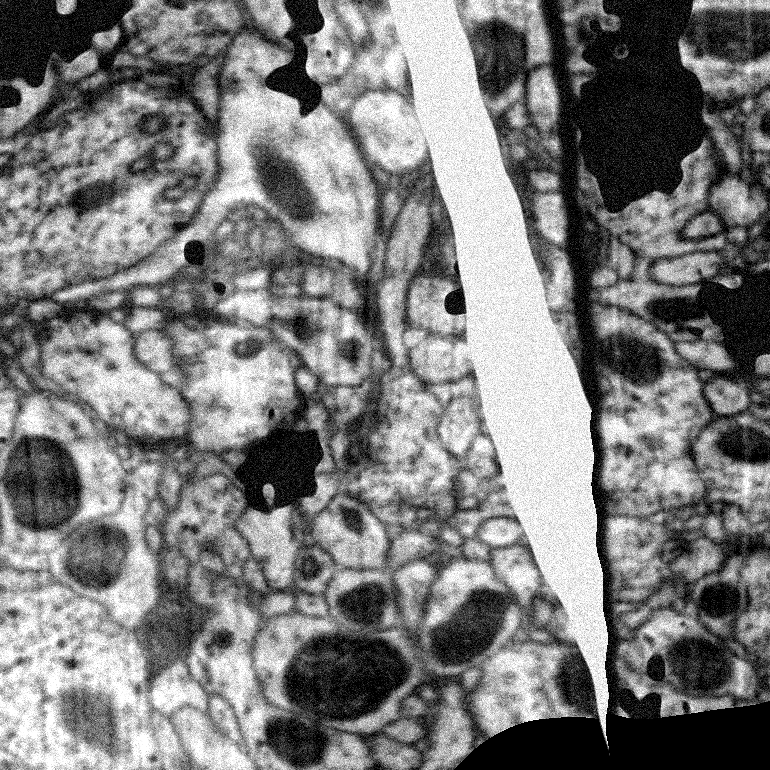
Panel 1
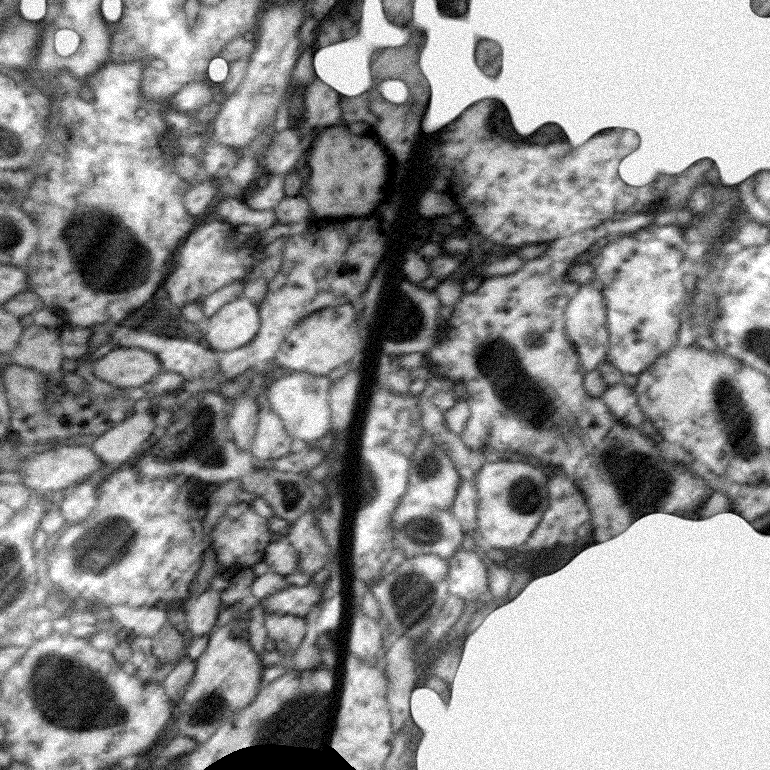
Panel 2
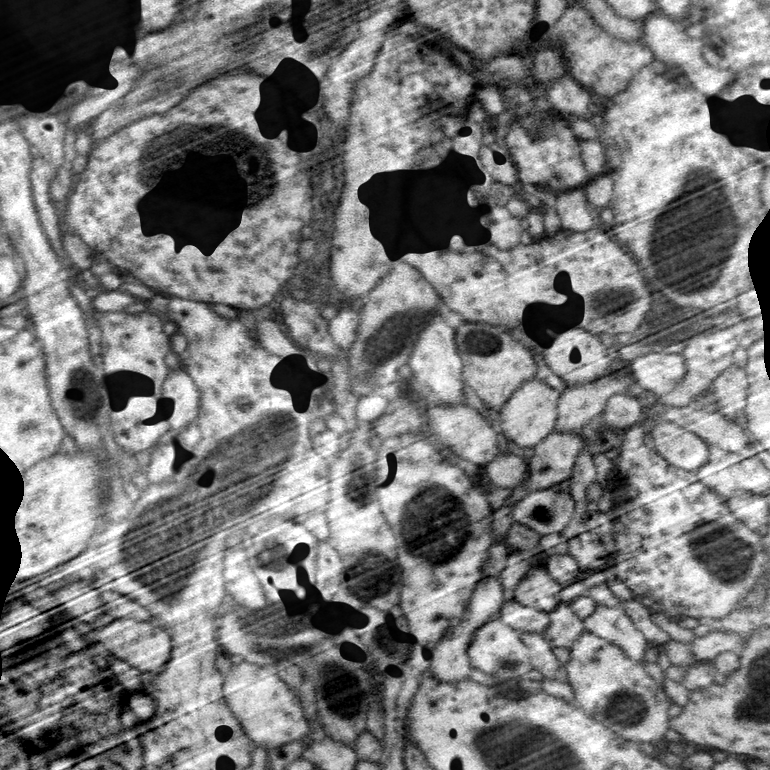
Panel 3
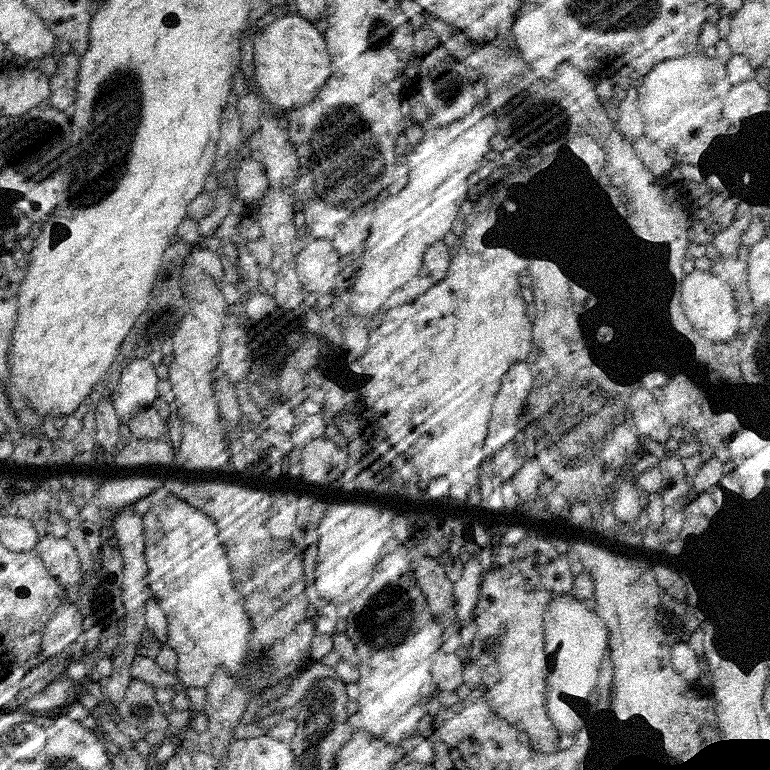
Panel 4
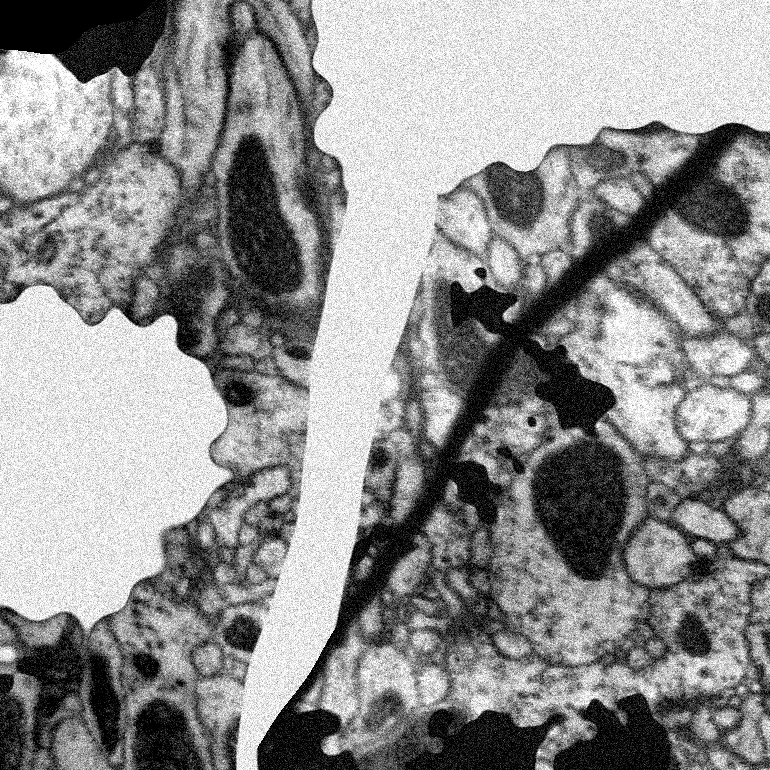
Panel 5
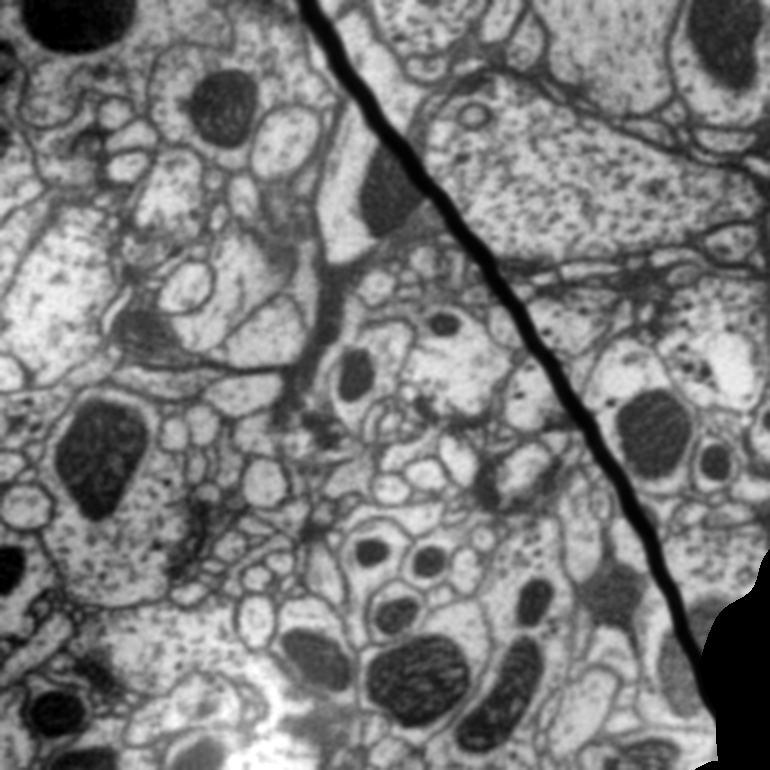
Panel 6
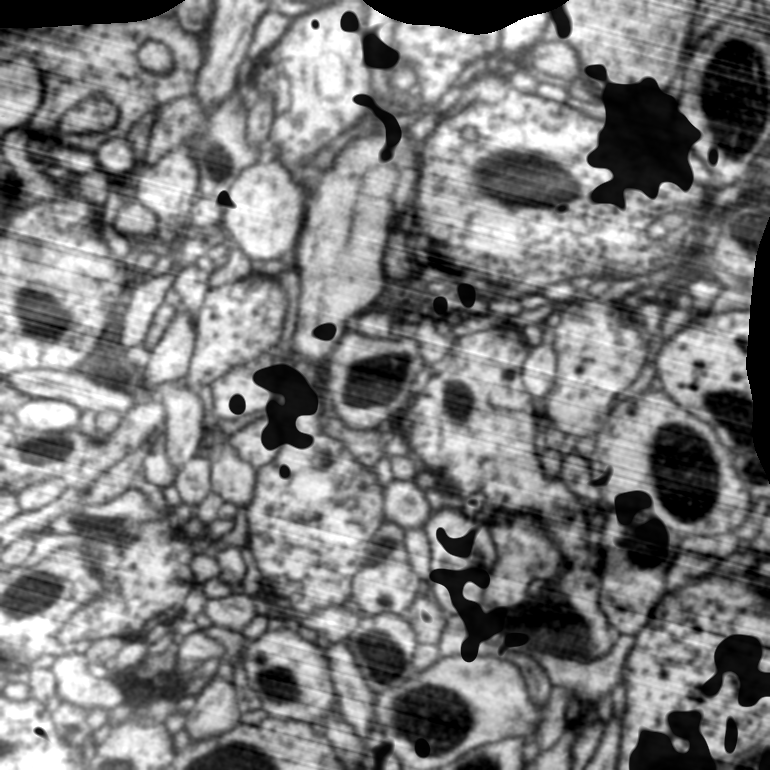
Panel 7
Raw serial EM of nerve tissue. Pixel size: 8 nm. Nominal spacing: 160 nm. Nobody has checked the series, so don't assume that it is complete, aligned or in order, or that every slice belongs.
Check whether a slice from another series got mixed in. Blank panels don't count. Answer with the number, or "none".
4

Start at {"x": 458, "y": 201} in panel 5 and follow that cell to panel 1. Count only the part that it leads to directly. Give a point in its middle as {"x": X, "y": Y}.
{"x": 391, "y": 135}

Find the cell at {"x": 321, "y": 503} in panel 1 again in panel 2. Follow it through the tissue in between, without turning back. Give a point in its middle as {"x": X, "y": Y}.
{"x": 463, "y": 505}

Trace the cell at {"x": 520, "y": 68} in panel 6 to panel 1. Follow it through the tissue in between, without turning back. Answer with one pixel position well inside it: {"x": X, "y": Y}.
{"x": 81, "y": 63}

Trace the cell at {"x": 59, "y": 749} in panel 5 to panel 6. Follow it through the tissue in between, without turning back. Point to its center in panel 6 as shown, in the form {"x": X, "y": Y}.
{"x": 584, "y": 705}

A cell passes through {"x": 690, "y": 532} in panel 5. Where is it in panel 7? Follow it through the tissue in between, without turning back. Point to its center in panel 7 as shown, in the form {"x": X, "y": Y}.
{"x": 34, "y": 497}

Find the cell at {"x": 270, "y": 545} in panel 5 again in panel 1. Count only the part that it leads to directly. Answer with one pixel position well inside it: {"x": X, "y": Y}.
{"x": 268, "y": 527}

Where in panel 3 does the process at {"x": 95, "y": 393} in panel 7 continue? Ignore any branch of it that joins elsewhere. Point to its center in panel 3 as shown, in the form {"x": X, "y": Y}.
{"x": 581, "y": 406}

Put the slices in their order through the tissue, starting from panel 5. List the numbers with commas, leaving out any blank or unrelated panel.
5, 6, 1, 7, 2, 3

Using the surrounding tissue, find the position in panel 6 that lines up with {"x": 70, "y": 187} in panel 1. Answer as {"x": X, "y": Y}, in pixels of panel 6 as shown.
{"x": 552, "y": 160}

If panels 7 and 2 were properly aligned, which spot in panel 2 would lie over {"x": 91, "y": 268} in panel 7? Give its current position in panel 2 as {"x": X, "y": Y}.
{"x": 164, "y": 218}

